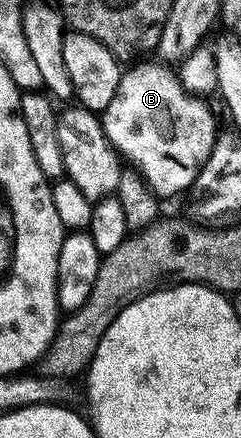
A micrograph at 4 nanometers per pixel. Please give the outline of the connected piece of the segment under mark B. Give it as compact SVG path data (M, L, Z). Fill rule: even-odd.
M153 61L131 65L134 67L123 73L116 88L116 96L112 96L112 104L100 111L100 117L111 146L133 167L138 177L146 181L146 186L154 193L154 197L165 200L173 194L185 195L193 186L202 165L212 152L220 127L214 119L214 110L206 103L209 101L205 97L190 93L169 65Z

